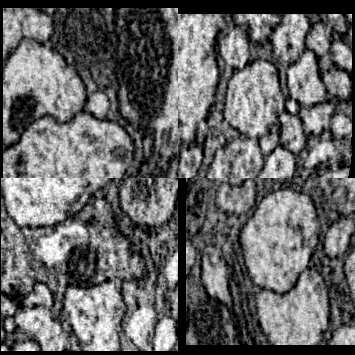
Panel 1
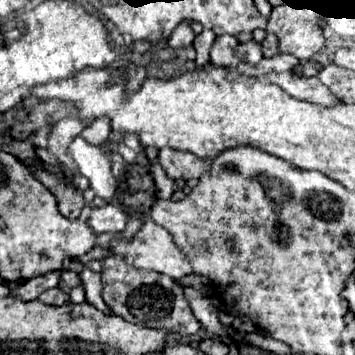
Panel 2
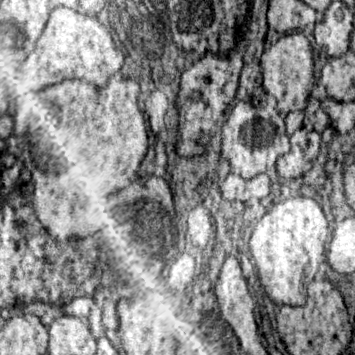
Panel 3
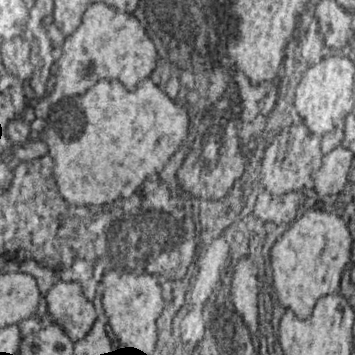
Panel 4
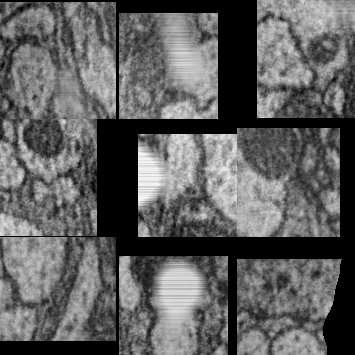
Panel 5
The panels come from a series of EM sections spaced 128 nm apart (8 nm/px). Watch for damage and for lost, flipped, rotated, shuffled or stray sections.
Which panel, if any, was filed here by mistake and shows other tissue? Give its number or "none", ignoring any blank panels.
2

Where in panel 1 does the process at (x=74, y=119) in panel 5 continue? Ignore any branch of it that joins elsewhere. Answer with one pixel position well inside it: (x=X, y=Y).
(x=233, y=175)

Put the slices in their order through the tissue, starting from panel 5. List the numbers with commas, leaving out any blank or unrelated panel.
5, 3, 4, 1

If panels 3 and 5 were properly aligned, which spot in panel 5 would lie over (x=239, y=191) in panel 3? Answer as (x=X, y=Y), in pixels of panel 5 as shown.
(x=60, y=200)

